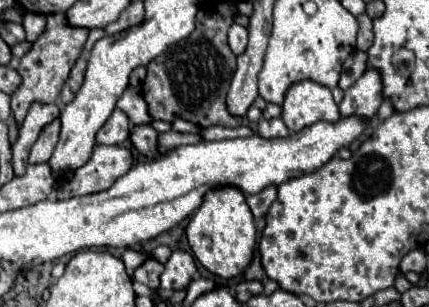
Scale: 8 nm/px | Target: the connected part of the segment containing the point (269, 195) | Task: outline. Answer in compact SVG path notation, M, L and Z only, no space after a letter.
M270 185L270 187L266 187L264 191L260 191L256 195L248 195L246 203L248 203L250 211L254 213L254 217L262 217L262 215L266 215L266 211L274 203L274 199L276 199L276 187Z

